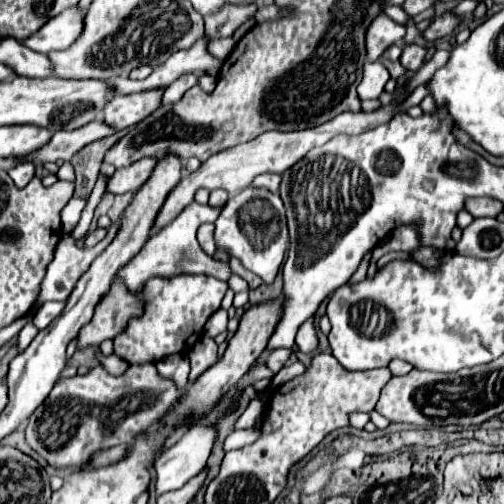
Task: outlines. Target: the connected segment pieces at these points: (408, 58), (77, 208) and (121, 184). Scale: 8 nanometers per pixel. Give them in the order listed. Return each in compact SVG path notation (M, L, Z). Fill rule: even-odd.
M411 43L411 45L405 45L403 55L401 55L399 61L403 63L403 67L405 67L407 71L417 73L417 71L425 65L425 55L427 55L427 47L421 47L421 45Z
M73 197L73 199L65 205L65 209L61 211L63 233L71 233L71 231L77 227L77 223L79 223L79 219L81 219L81 211L85 209L85 205L87 205L87 197Z
M145 157L129 167L117 169L107 185L107 193L113 193L113 195L127 193L127 191L137 193L143 187L143 183L151 177L155 165L157 165L157 161L153 161L151 157Z

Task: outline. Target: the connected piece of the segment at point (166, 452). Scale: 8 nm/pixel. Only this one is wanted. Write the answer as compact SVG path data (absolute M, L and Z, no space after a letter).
M193 427L173 447L163 449L163 453L155 461L157 497L163 495L165 491L177 491L177 487L183 487L189 479L197 477L209 459L213 441L215 441L215 427Z

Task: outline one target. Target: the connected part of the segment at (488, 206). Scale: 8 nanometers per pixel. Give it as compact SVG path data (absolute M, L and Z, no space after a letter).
M479 197L479 199L469 199L465 207L475 219L477 217L497 217L503 211L503 203L497 199L489 197Z

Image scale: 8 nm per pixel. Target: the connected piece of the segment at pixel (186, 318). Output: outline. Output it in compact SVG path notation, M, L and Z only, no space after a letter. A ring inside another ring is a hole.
M177 275L173 279L153 277L143 287L141 295L145 295L145 315L133 319L121 335L117 335L115 355L125 359L131 365L159 361L173 353L181 353L191 349L195 341L201 337L207 319L219 309L221 299L227 287L225 281L219 281L209 275ZM197 321L197 335L195 335ZM201 323L201 325L199 325Z

